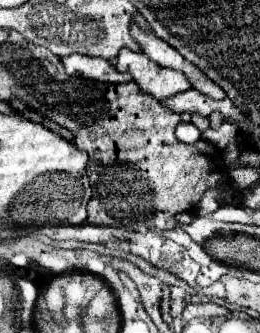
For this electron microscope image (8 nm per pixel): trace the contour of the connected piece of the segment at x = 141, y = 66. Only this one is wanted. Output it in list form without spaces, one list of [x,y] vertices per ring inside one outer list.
[[[124,48],[118,54],[116,68],[120,72],[130,72],[134,76],[134,82],[142,88],[142,92],[152,94],[156,100],[164,100],[192,88],[192,84],[186,80],[182,72],[172,68],[162,68],[154,64],[146,54],[138,52],[134,54],[128,48]]]

